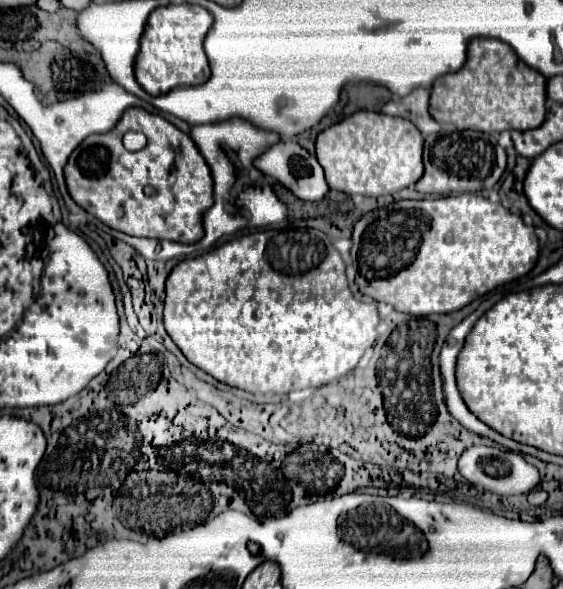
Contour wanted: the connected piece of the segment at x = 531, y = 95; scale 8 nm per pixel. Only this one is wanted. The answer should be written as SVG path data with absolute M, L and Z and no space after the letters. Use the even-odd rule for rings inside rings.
M477 37L467 45L465 65L457 73L447 73L433 83L429 113L437 123L451 123L457 129L481 129L487 133L499 133L503 129L535 129L545 121L545 83L547 79L525 65L507 43Z

